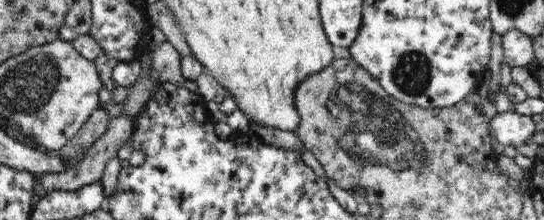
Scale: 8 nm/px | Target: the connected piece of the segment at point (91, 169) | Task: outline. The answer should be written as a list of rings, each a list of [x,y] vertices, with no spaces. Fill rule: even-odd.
[[[119,114],[111,118],[105,133],[86,151],[84,158],[74,167],[63,173],[49,173],[39,177],[37,183],[51,191],[77,191],[81,187],[98,181],[103,175],[104,167],[110,159],[117,157],[117,150],[129,140],[135,116]]]

